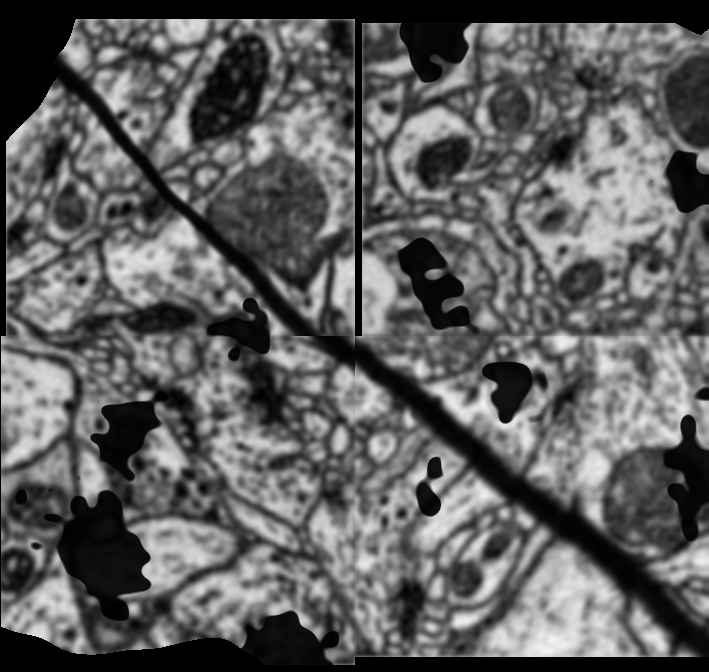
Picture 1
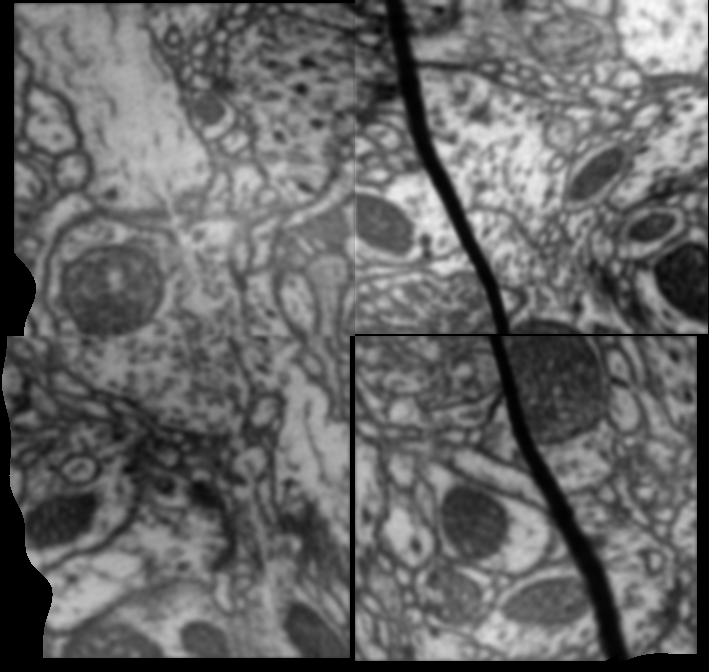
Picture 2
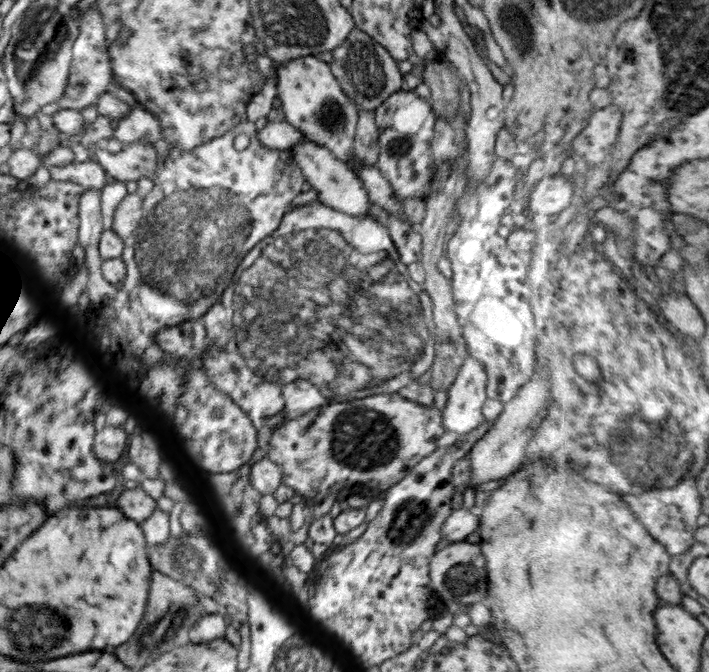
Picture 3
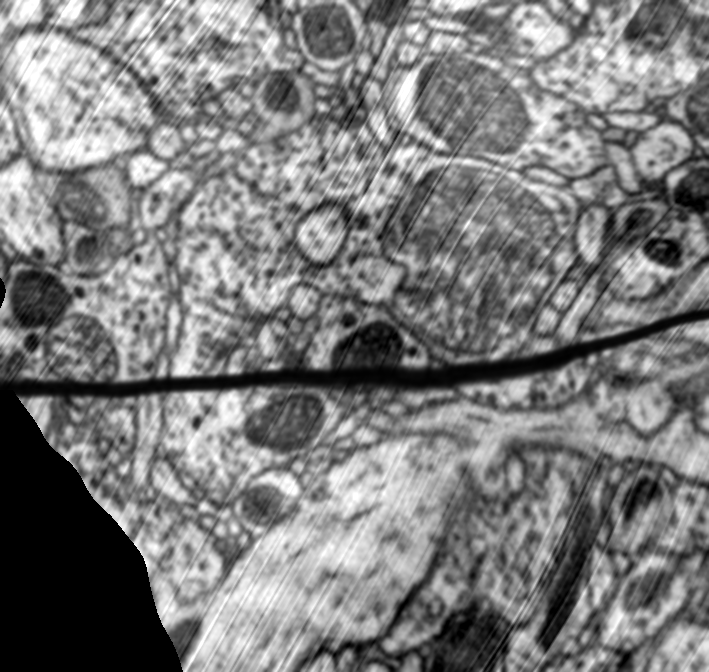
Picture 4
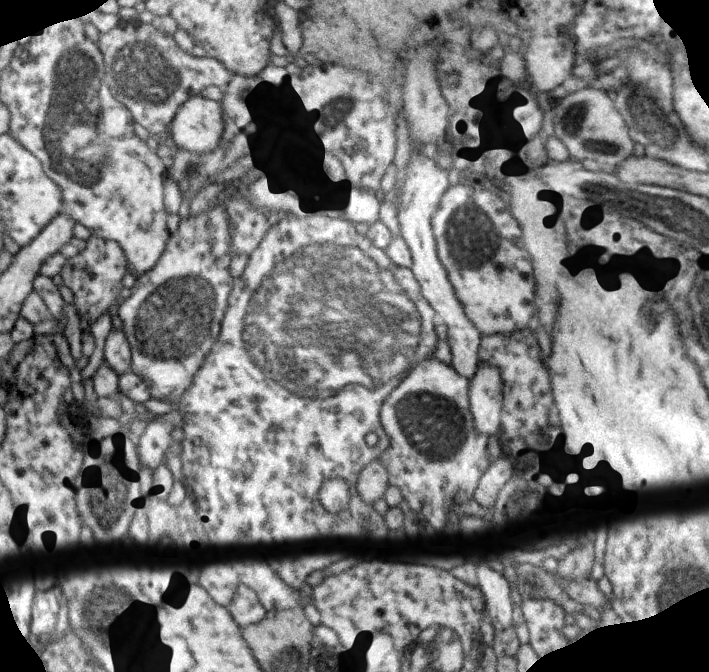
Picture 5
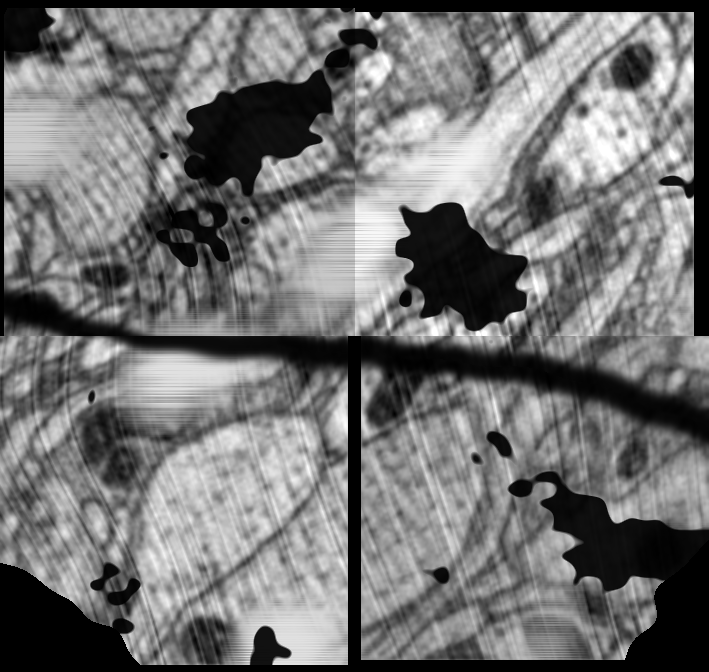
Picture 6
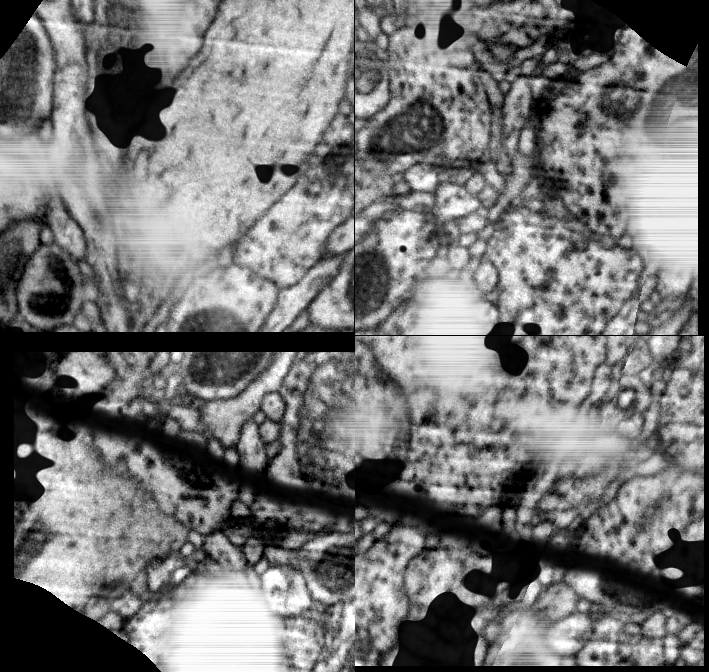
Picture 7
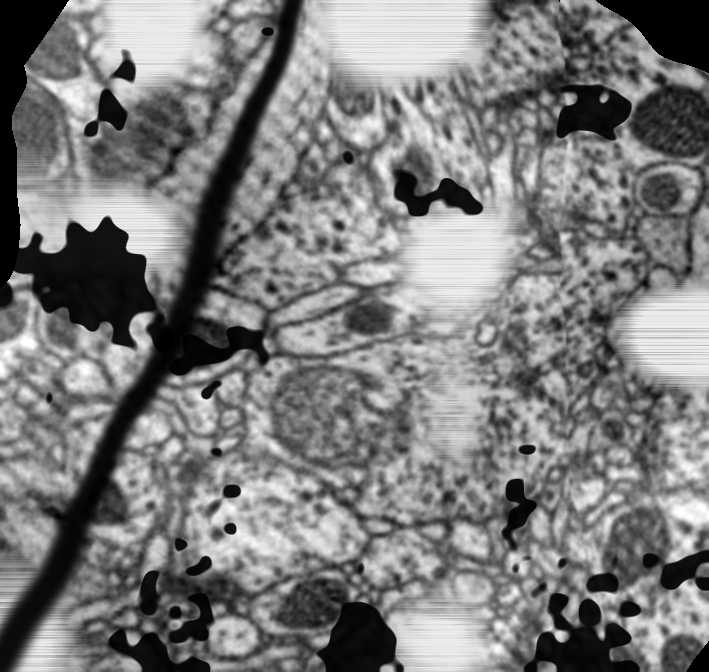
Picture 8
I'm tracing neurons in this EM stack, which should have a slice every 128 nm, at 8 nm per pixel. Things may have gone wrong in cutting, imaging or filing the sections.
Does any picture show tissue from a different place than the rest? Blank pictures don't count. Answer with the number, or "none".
6

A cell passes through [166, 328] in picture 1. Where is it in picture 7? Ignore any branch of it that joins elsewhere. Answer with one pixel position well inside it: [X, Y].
[629, 395]

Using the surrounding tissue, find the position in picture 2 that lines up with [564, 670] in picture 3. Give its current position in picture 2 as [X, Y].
[124, 58]

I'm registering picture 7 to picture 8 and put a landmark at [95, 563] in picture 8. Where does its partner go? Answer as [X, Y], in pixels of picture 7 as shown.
[172, 516]

